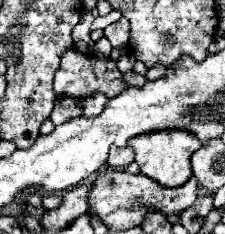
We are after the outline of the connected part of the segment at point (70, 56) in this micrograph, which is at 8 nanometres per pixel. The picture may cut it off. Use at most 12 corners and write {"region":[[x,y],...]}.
{"region":[[70,46],[54,78],[58,98],[108,98],[126,88],[112,58]]}

